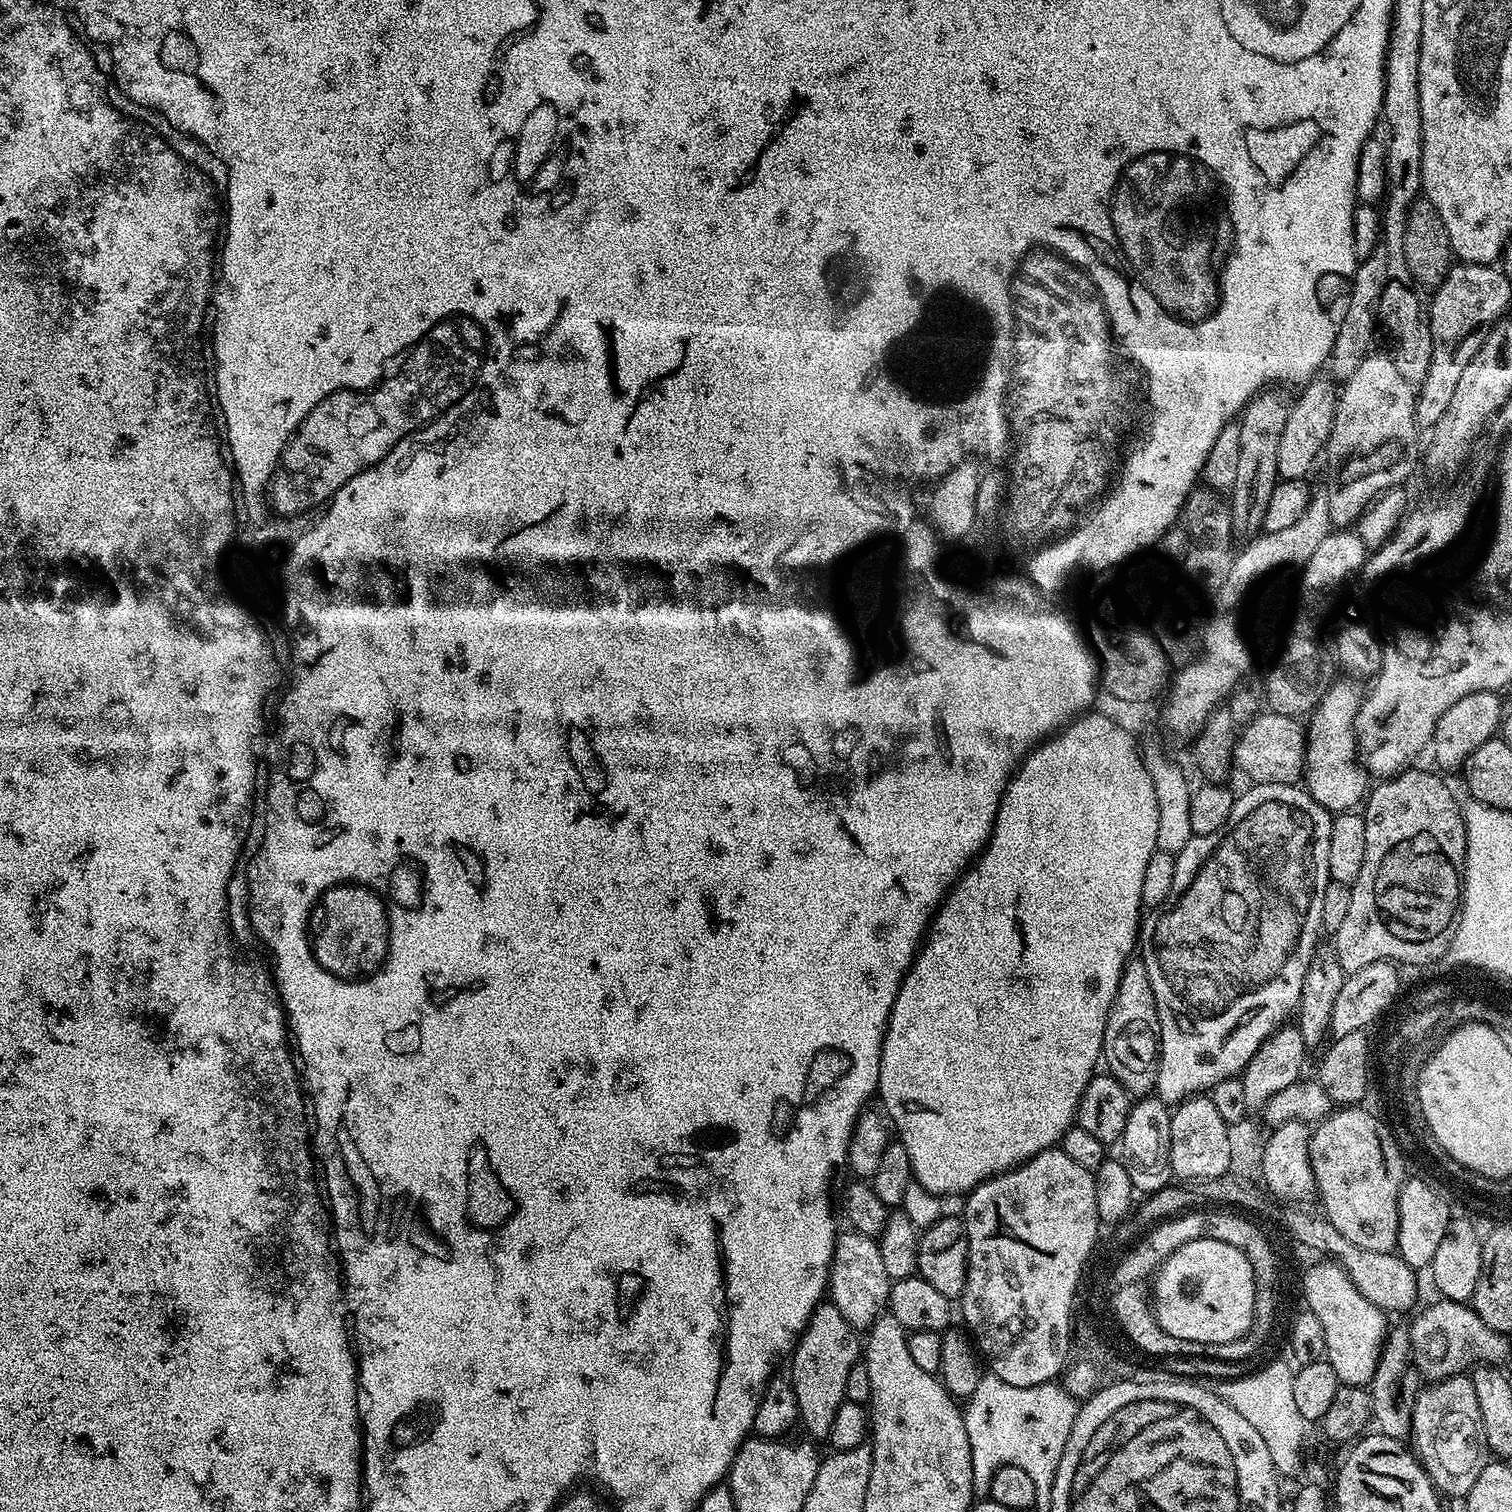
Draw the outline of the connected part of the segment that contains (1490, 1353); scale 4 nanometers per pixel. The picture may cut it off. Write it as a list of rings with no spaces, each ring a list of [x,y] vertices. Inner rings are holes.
[[[1441,1298],[1421,1307],[1416,1314],[1410,1321],[1412,1363],[1429,1381],[1467,1373],[1479,1364],[1500,1366],[1505,1363],[1503,1360],[1508,1356],[1509,1337],[1503,1332],[1490,1330],[1490,1326],[1486,1326],[1486,1322],[1482,1322],[1482,1318],[1478,1318],[1476,1311],[1467,1303]]]

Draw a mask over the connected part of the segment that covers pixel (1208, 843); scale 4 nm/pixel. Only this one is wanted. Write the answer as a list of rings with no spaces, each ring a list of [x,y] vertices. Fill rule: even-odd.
[[[1252,784],[1244,793],[1237,795],[1232,802],[1230,810],[1230,818],[1226,818],[1226,822],[1214,834],[1206,834],[1205,836],[1193,836],[1181,852],[1175,853],[1176,865],[1174,866],[1174,886],[1170,886],[1170,898],[1161,908],[1149,911],[1143,917],[1142,923],[1138,929],[1138,956],[1143,960],[1146,966],[1146,974],[1150,974],[1150,987],[1154,990],[1154,1002],[1158,1006],[1158,1022],[1160,1023],[1160,1066],[1156,1070],[1156,1087],[1155,1095],[1160,1095],[1162,1099],[1168,1103],[1168,1106],[1175,1106],[1181,1100],[1197,1094],[1207,1093],[1208,1088],[1212,1088],[1215,1084],[1220,1084],[1223,1080],[1228,1080],[1231,1076],[1239,1077],[1243,1073],[1244,1067],[1250,1062],[1250,1058],[1254,1058],[1254,1054],[1258,1054],[1261,1046],[1270,1039],[1271,1036],[1282,1027],[1285,1027],[1293,1019],[1294,1013],[1300,1007],[1300,995],[1302,994],[1302,982],[1306,978],[1306,970],[1310,966],[1312,957],[1317,955],[1316,939],[1322,936],[1320,931],[1320,923],[1322,922],[1322,894],[1326,891],[1328,885],[1328,859],[1330,858],[1330,826],[1332,825],[1332,816],[1322,806],[1318,806],[1318,802],[1314,802],[1314,798],[1303,787],[1296,784]]]

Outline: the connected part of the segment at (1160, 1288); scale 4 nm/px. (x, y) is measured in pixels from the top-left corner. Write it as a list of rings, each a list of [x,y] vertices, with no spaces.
[[[1217,1240],[1186,1242],[1170,1258],[1156,1269],[1156,1292],[1154,1288],[1154,1311],[1158,1326],[1174,1338],[1186,1338],[1190,1342],[1230,1342],[1240,1340],[1252,1326],[1252,1315],[1256,1312],[1256,1269],[1251,1255],[1244,1248],[1226,1246]]]

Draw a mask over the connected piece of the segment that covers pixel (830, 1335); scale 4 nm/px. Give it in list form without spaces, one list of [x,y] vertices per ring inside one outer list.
[[[821,1302],[812,1311],[807,1326],[790,1353],[790,1381],[797,1395],[798,1420],[800,1424],[804,1423],[809,1437],[828,1438],[831,1434],[834,1416],[845,1402],[846,1377],[850,1375],[850,1366],[857,1364],[862,1356],[862,1340],[856,1336],[859,1336],[857,1329],[850,1327],[846,1318],[842,1318],[836,1304]]]

